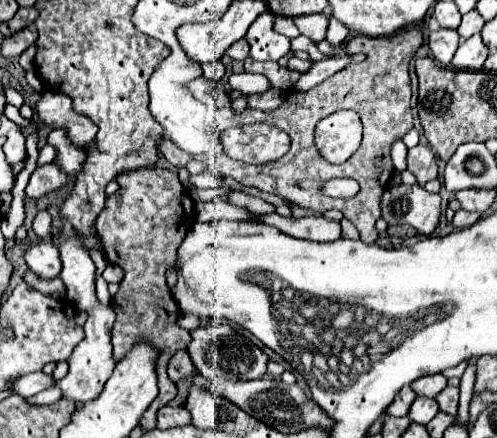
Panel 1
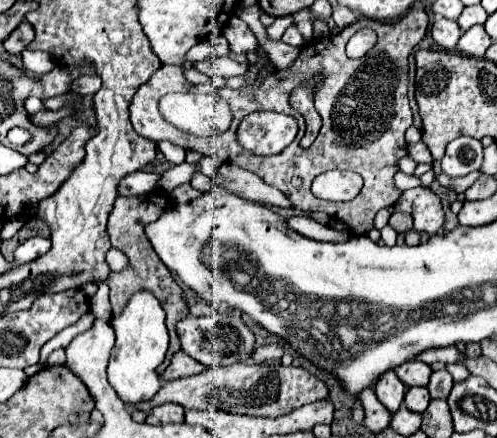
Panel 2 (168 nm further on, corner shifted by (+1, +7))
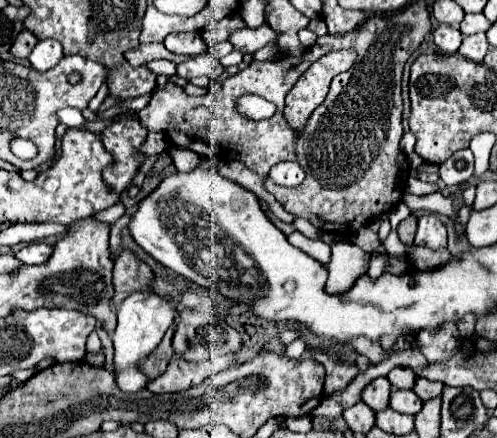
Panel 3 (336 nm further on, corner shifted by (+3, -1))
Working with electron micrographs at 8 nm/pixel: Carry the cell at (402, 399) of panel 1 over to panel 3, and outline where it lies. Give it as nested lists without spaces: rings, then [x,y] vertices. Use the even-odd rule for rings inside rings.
[[[375,378],[369,386],[363,388],[361,400],[371,408],[371,410],[381,410],[389,408],[389,394],[391,394],[391,384],[387,378]]]

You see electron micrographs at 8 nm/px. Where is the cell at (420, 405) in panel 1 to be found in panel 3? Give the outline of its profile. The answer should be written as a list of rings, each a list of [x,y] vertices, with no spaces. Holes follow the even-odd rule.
[[[393,390],[391,398],[389,398],[389,406],[393,410],[401,412],[401,414],[415,416],[421,410],[423,402],[421,402],[421,398],[413,390]]]

